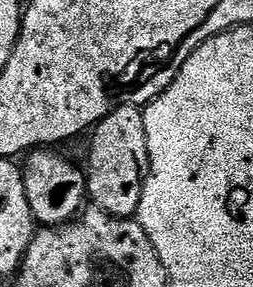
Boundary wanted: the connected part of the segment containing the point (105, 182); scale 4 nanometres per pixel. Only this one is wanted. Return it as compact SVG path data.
M118 105L94 126L89 137L90 162L84 165L89 200L108 215L133 218L140 207L140 195L150 166L142 109L136 105Z

